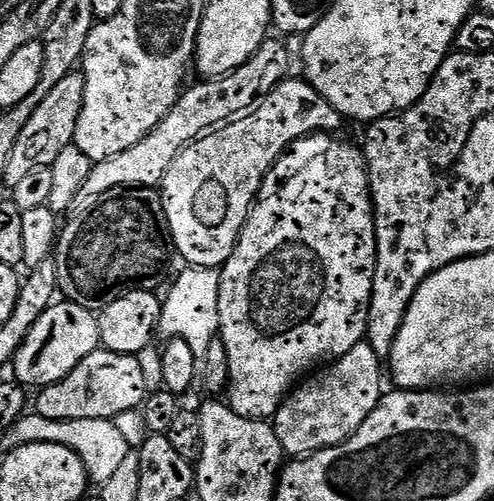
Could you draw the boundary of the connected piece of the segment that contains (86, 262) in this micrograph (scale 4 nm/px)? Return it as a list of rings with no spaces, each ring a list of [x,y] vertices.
[[[119,186],[115,190],[105,192],[98,200],[84,213],[82,216],[75,216],[70,219],[72,222],[62,227],[59,231],[59,237],[55,244],[55,252],[53,261],[57,268],[57,276],[59,277],[58,293],[62,295],[68,302],[75,302],[78,306],[83,306],[86,310],[92,312],[102,311],[103,307],[109,305],[113,300],[117,300],[121,296],[125,296],[134,290],[154,290],[160,289],[159,285],[163,281],[166,283],[167,265],[171,262],[171,254],[173,258],[173,243],[171,241],[171,229],[169,228],[169,220],[165,216],[165,208],[163,207],[163,195],[158,189],[144,188],[141,186]]]

